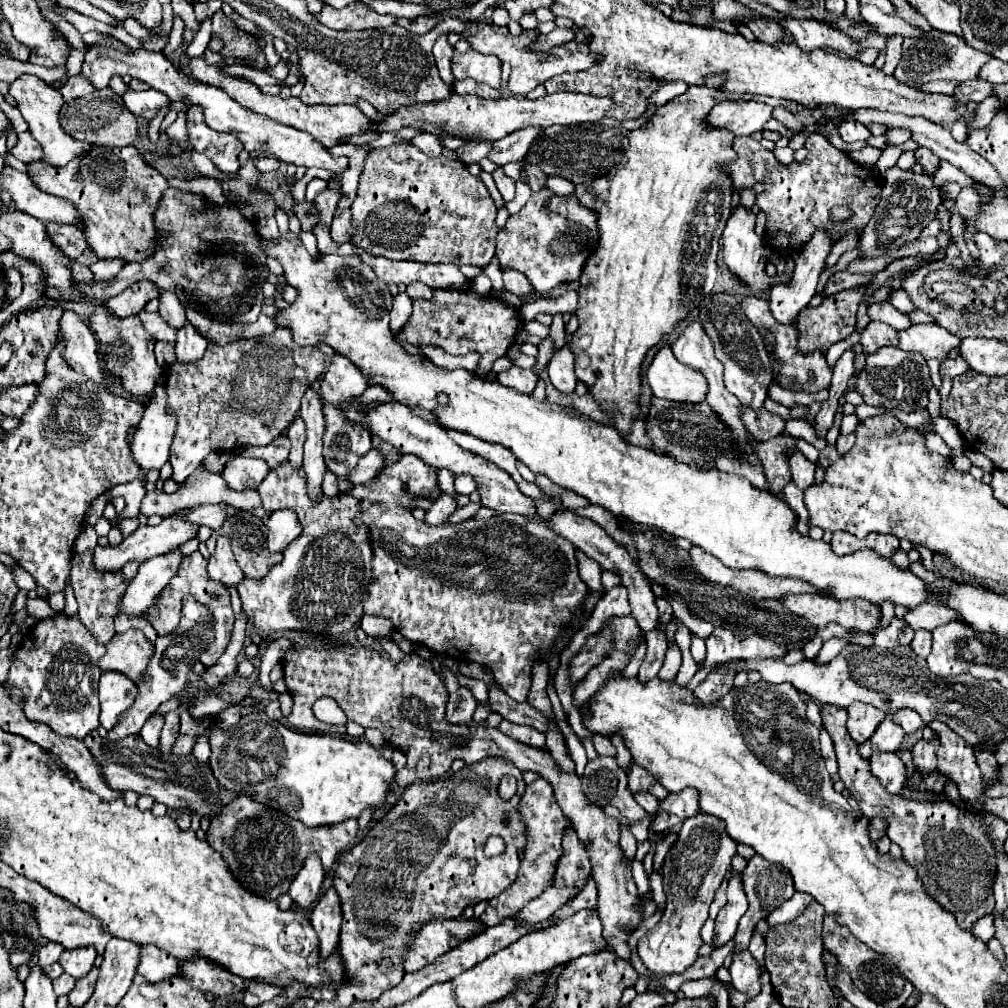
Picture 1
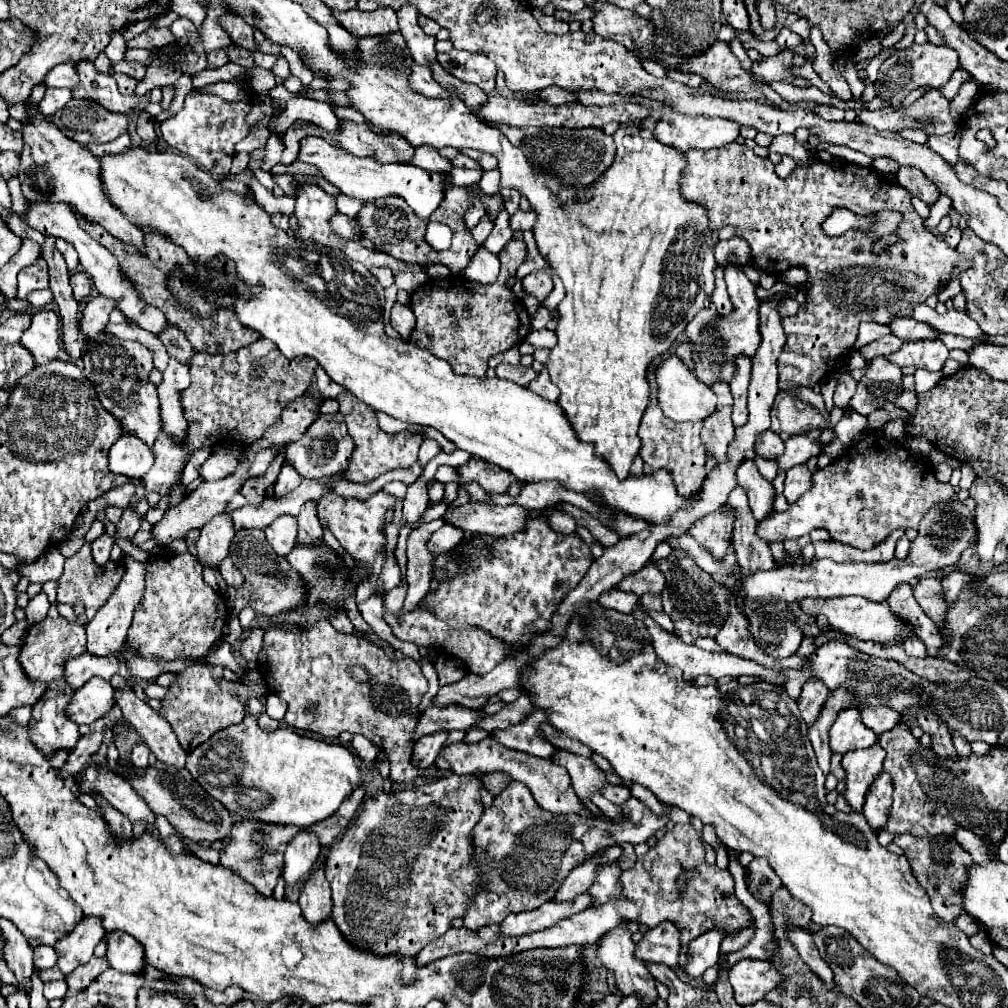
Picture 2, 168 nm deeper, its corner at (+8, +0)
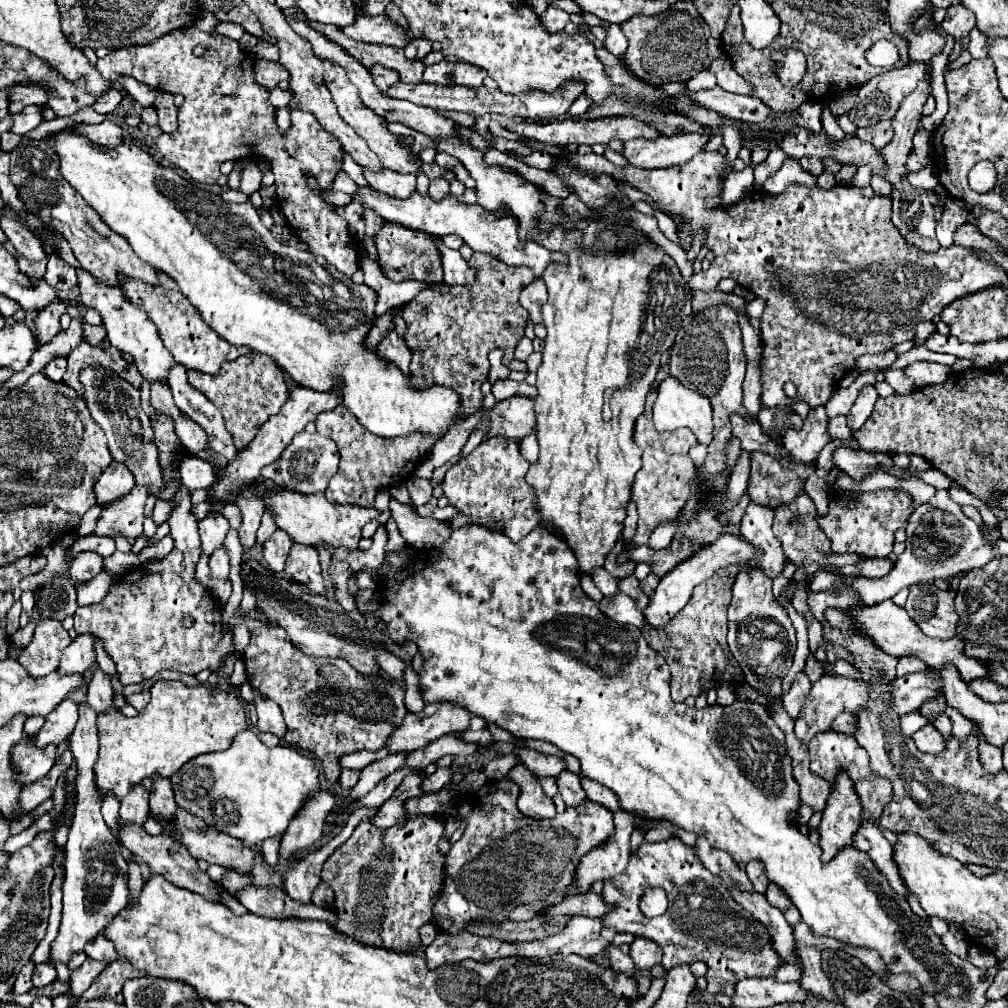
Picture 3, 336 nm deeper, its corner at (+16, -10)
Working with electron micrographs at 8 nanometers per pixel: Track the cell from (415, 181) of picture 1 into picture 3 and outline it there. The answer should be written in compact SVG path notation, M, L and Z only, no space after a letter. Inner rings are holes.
M384 220L378 234L374 236L374 244L378 250L378 262L386 278L392 282L402 282L402 280L422 280L426 284L440 284L444 280L444 270L442 270L442 260L440 260L440 250L436 248L436 236L426 234L426 232L412 232L404 228L402 224L388 222Z

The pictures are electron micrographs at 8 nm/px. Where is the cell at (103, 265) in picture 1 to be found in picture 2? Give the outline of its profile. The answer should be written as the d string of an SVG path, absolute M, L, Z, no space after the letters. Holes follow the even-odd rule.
M76 272L70 276L70 286L72 286L72 294L78 302L84 302L90 294L90 280L84 272Z

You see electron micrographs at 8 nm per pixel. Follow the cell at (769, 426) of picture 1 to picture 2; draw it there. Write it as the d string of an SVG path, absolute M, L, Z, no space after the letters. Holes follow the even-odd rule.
M766 430L758 436L756 440L756 454L762 456L764 460L776 460L780 458L780 454L784 454L784 442L782 438L772 432L772 430Z

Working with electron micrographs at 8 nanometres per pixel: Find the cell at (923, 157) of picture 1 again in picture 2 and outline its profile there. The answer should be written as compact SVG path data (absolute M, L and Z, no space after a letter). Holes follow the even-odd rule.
M900 166L896 172L896 180L902 188L906 188L912 196L918 196L928 206L936 204L936 200L940 198L936 186L932 186L932 182L928 182L928 178L924 178L924 174L920 174L920 170L912 166Z

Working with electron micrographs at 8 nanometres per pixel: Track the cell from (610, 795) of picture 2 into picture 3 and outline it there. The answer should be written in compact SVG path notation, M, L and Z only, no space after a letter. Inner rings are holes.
M564 770L558 776L558 788L560 788L560 796L568 806L580 806L584 802L588 802L588 796L580 784L578 774L572 774L568 770Z

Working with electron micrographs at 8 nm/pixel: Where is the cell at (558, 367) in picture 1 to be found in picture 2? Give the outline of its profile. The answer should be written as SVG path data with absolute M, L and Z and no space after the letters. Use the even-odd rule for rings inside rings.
M544 368L544 370L538 374L538 378L532 380L526 388L532 390L532 392L536 392L538 396L542 396L542 398L546 398L546 400L556 400L558 394L560 394L560 390L550 382L550 376L548 376L548 370L546 370L546 368Z

